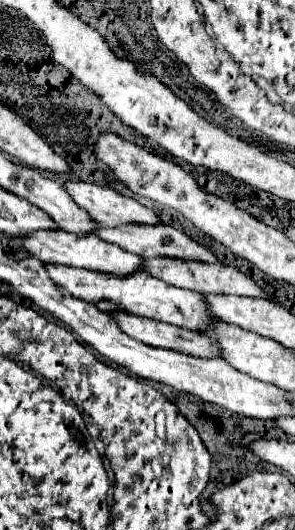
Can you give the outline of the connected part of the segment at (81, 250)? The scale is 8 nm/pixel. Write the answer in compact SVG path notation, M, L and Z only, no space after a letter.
M39 231L39 235L31 235L31 239L21 239L23 249L41 259L43 263L57 263L57 265L67 265L67 267L79 267L87 271L97 271L97 273L111 273L117 277L127 277L137 271L143 271L143 257L133 255L123 251L121 247L115 247L113 243L107 243L99 239L97 235L89 235L87 239L79 239L77 235L71 235L67 231Z

